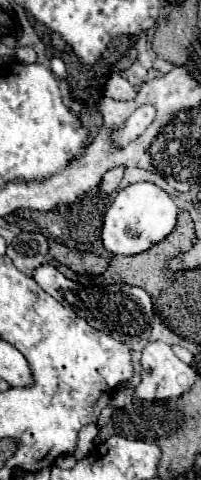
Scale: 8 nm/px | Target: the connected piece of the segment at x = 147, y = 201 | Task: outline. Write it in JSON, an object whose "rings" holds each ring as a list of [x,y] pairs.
{"rings":[[[133,183],[117,193],[103,223],[103,245],[113,255],[137,255],[163,241],[177,223],[177,205],[153,183]]]}

